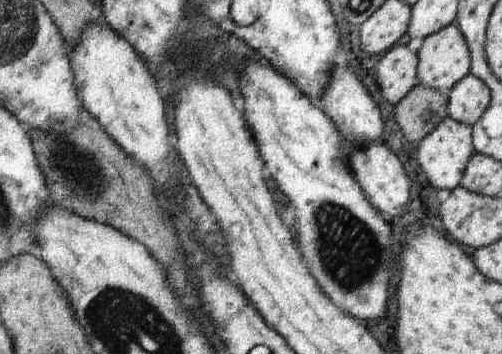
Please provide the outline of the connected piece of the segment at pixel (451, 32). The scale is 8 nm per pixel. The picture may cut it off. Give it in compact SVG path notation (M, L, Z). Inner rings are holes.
M455 22L425 37L421 48L416 53L419 80L421 84L429 88L447 92L470 73L470 50L463 33Z

